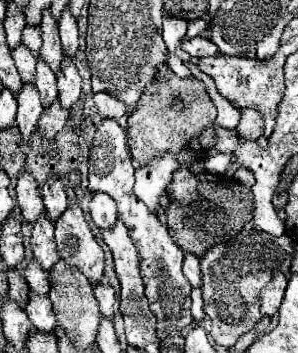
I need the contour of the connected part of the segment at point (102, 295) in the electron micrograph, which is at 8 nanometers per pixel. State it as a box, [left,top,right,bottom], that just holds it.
[94,279,114,319]

